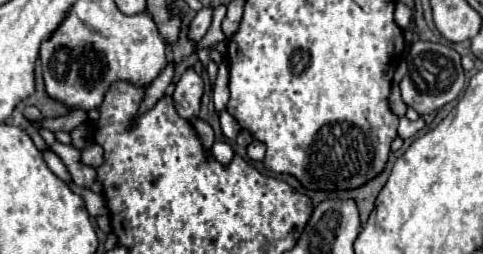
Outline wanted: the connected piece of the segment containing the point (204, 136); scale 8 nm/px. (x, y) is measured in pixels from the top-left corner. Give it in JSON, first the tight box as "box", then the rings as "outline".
{"box":[194,120,214,152],"outline":[[[196,120],[194,130],[196,130],[196,134],[198,134],[200,142],[202,142],[202,148],[208,152],[212,148],[212,144],[214,144],[214,132],[212,132],[210,124],[204,122],[204,120]]]}

